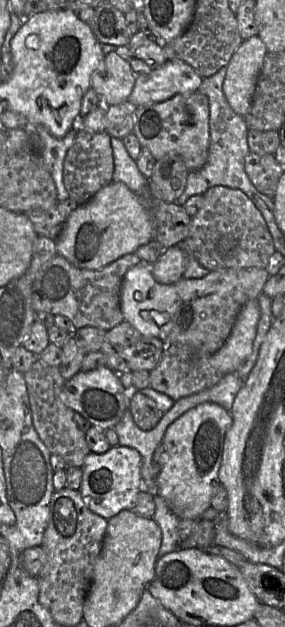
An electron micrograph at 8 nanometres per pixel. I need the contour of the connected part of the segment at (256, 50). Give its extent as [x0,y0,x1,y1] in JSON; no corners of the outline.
[223,36,267,116]

